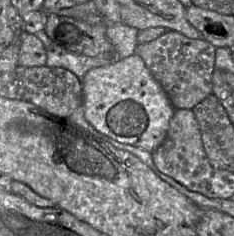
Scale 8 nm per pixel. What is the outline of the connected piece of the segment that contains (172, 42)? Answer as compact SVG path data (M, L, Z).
M167 30L151 42L138 44L134 54L144 61L175 109L192 109L212 94L215 52L216 47L204 39L192 39L179 32Z

